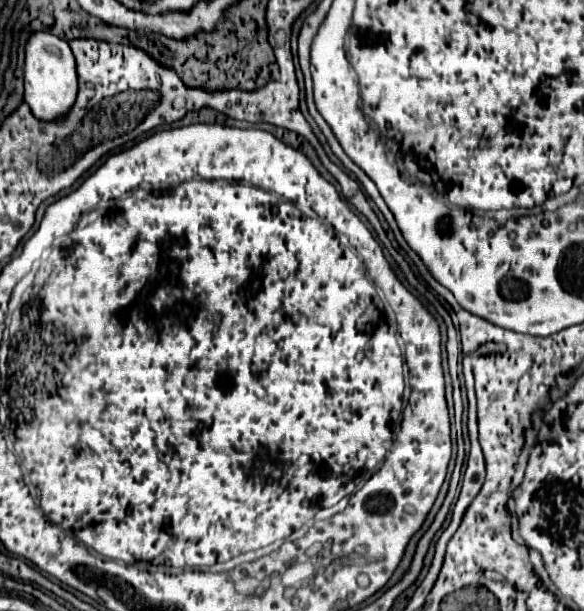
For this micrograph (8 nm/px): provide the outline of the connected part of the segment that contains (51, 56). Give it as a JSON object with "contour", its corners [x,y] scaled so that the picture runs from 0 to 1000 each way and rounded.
{"contour":[[[60,51],[50,57],[43,74],[43,169],[53,175],[57,188],[67,195],[94,195],[122,175],[128,165],[128,97],[115,67],[77,54]]]}

